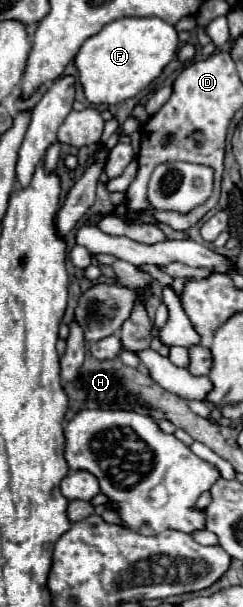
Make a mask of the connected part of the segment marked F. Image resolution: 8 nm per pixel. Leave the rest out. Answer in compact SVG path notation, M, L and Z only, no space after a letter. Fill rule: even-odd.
M118 18L90 36L78 56L78 80L92 104L118 104L142 92L170 64L180 46L178 32L162 18Z

